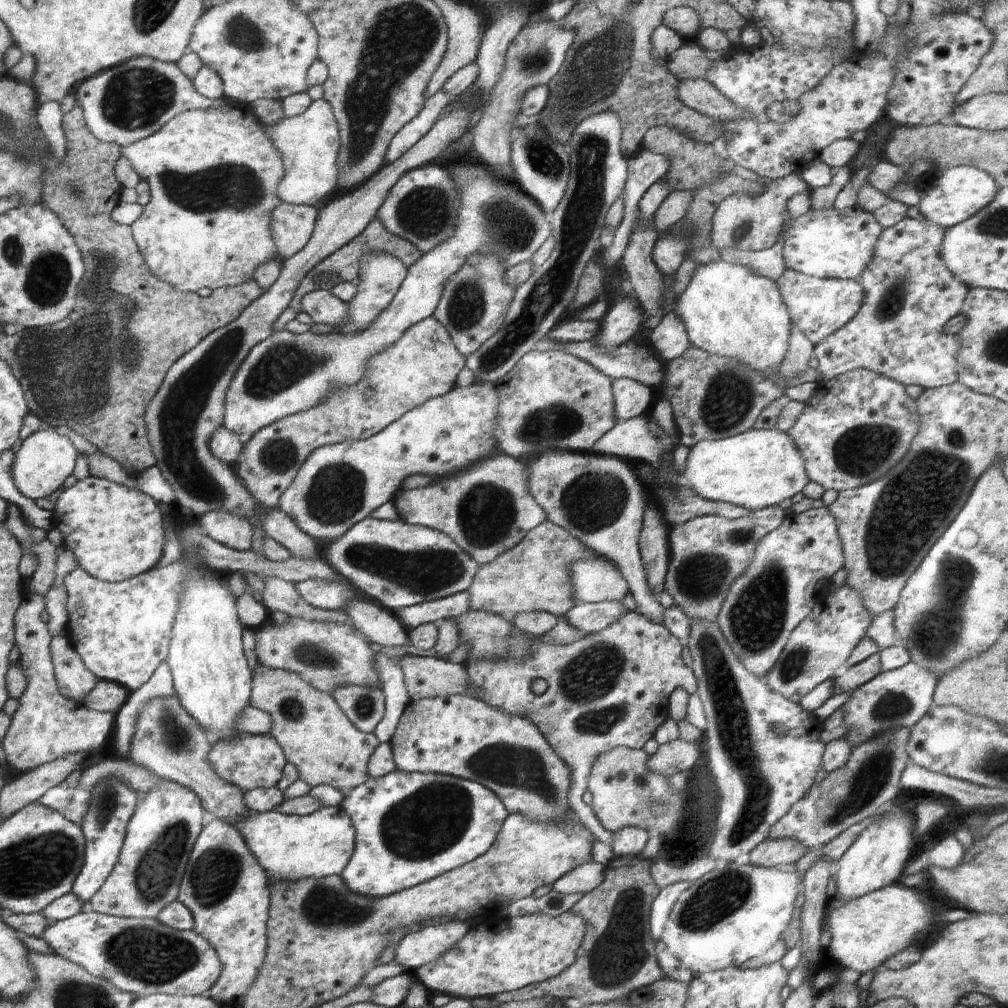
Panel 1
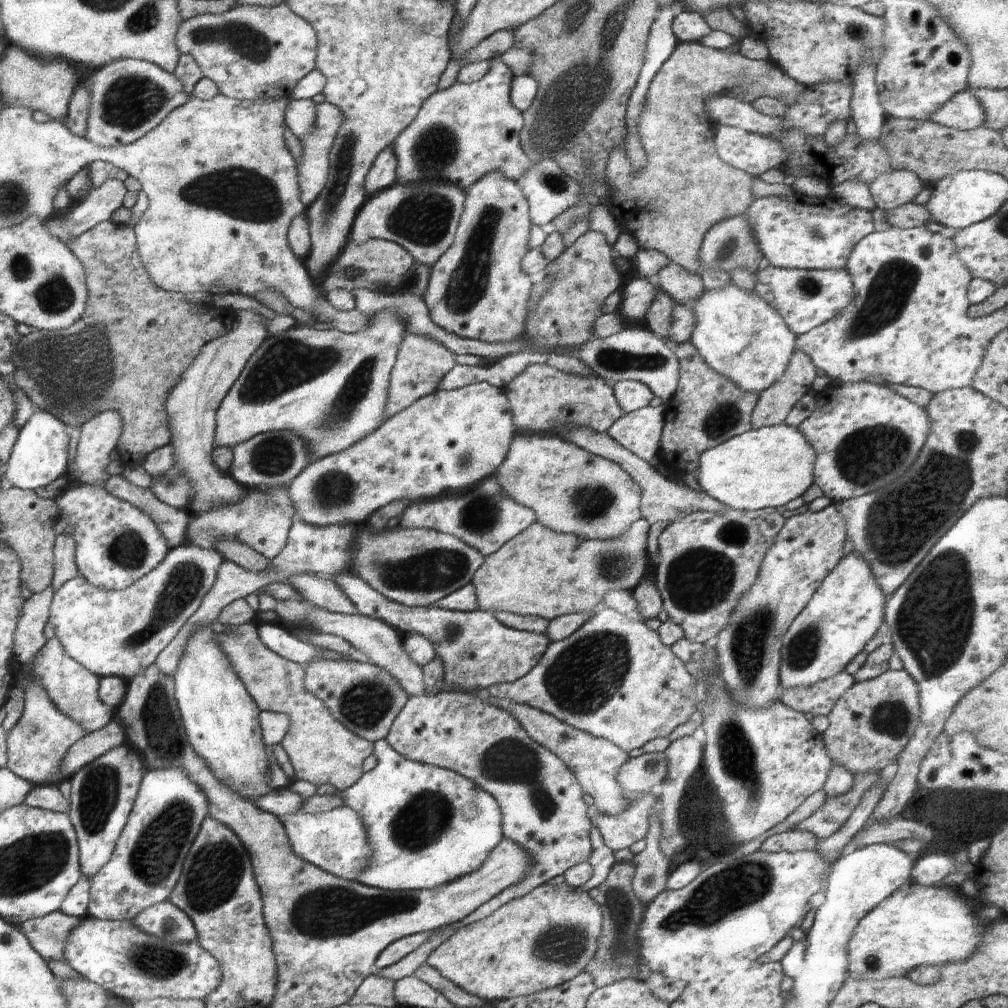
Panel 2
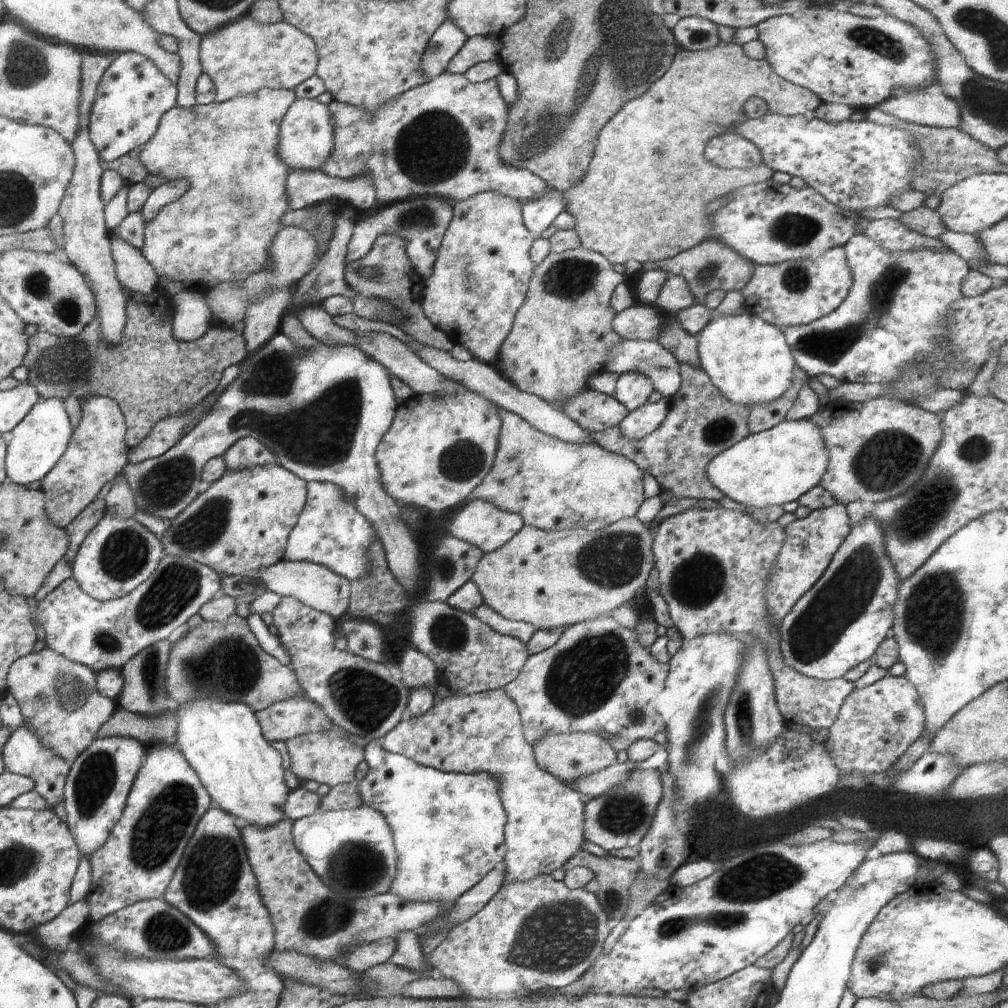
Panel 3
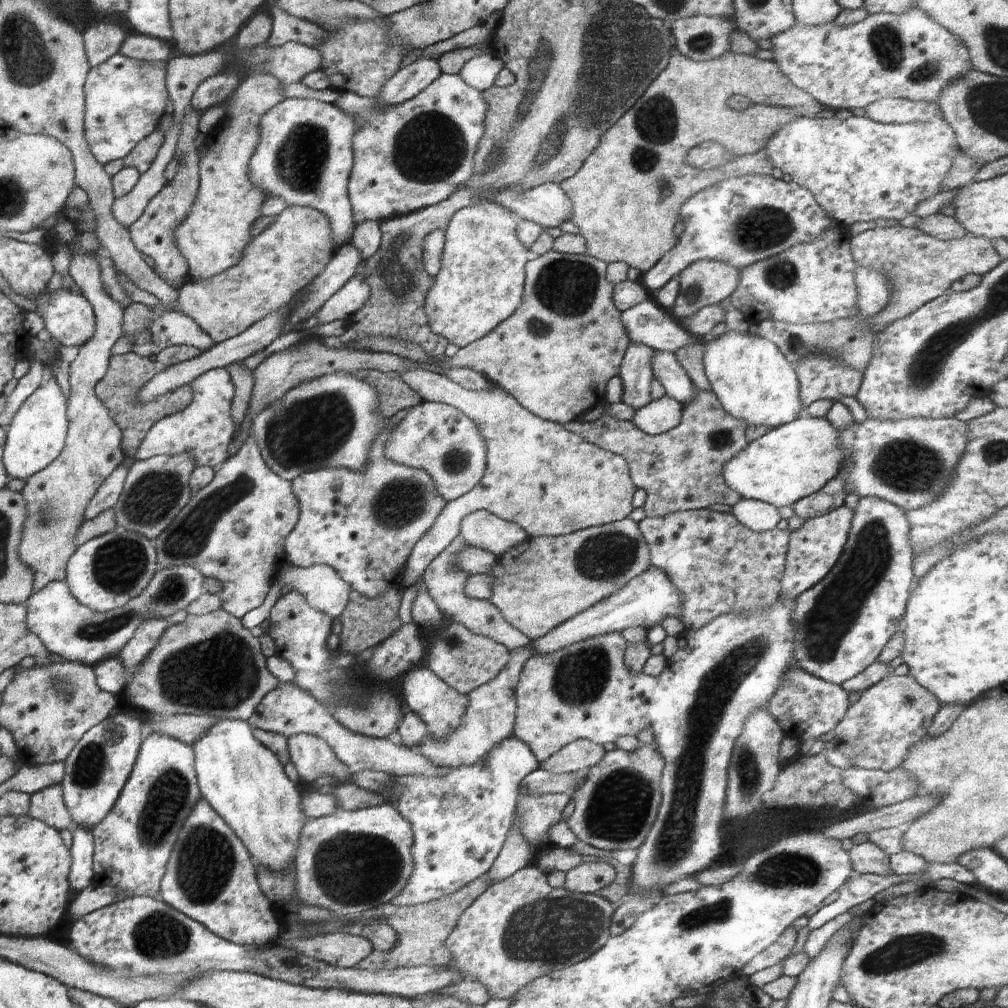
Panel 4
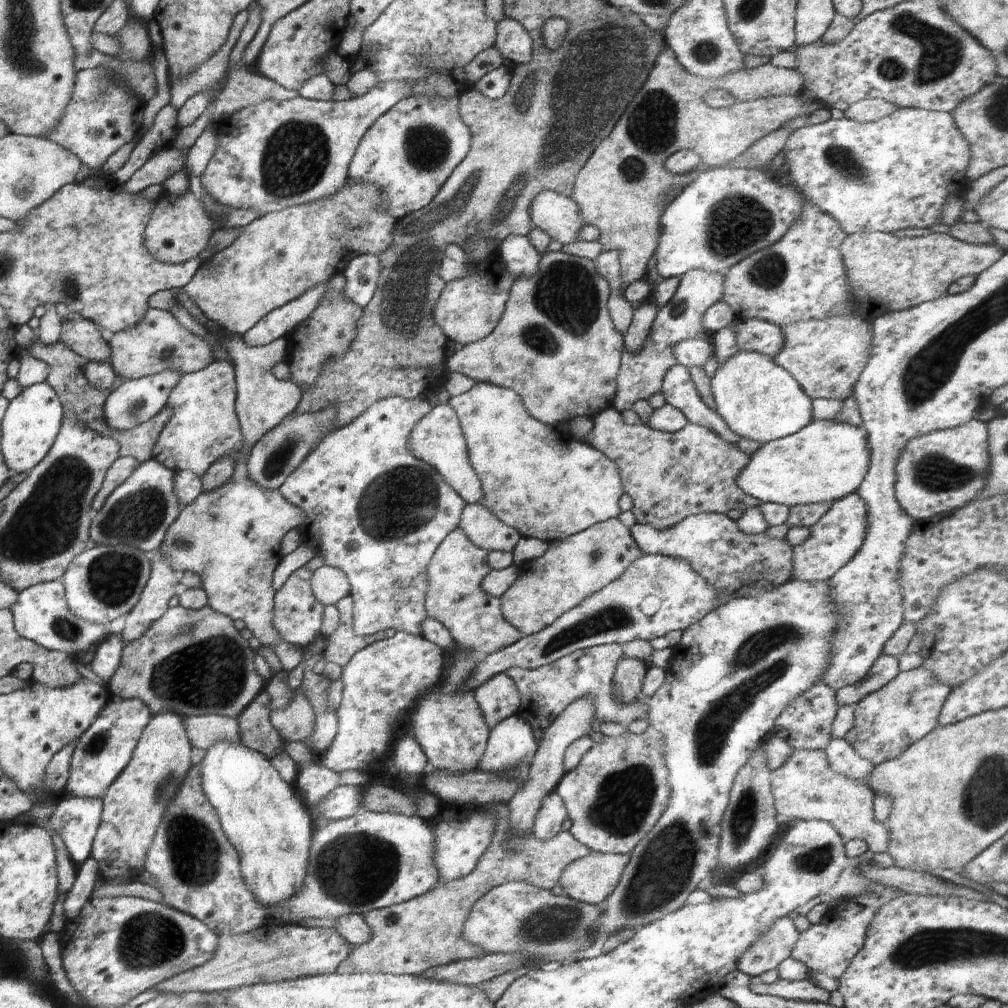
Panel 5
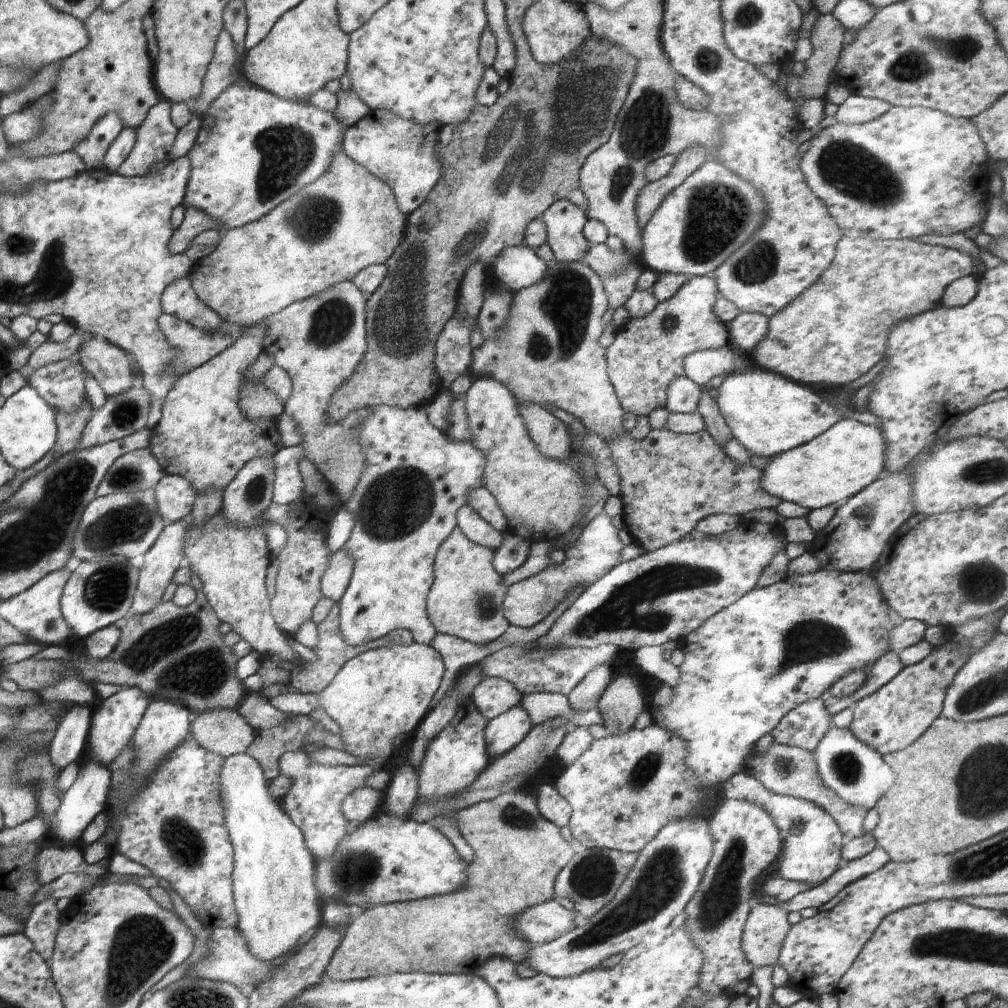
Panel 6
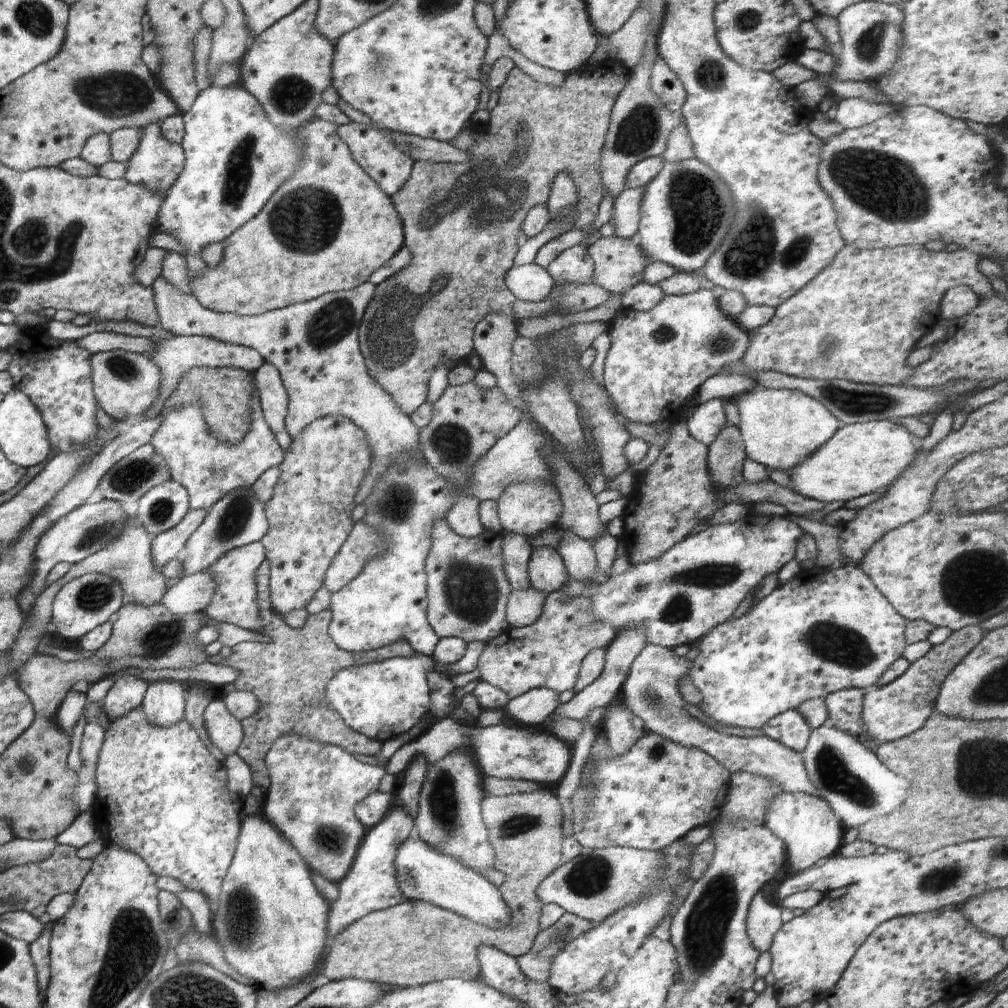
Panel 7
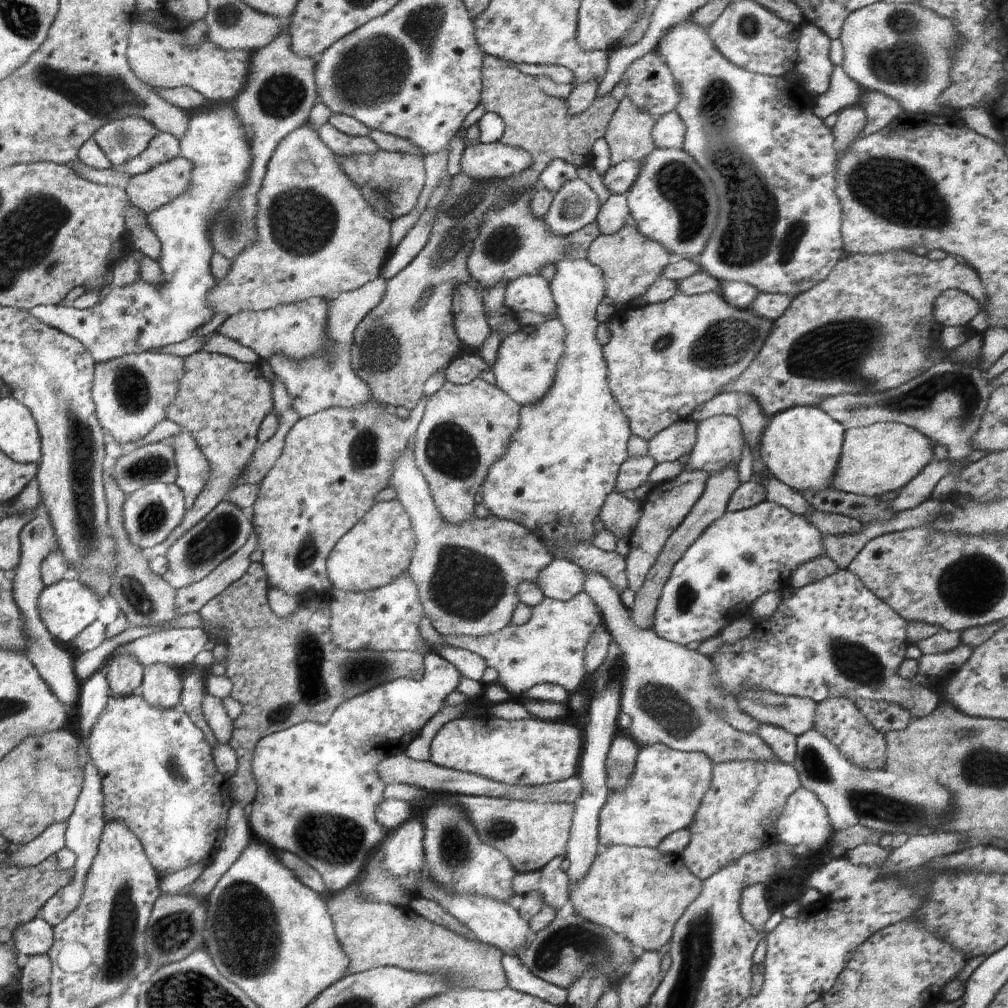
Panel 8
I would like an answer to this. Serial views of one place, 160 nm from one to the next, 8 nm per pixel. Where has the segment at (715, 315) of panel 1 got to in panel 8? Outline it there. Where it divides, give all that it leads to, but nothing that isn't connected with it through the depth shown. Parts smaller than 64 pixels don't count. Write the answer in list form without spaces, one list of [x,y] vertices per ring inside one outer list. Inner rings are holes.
[[[819,406],[789,408],[769,419],[761,434],[758,455],[770,476],[799,492],[823,491],[831,488],[845,437],[843,424],[828,416]]]

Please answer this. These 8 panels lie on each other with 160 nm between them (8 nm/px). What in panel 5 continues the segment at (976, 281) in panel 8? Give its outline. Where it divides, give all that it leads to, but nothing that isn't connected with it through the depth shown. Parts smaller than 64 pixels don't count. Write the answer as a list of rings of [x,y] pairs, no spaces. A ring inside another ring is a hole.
[[[870,231],[846,235],[841,253],[855,309],[845,315],[782,325],[784,346],[772,357],[796,379],[811,399],[846,400],[851,394],[871,355],[872,327],[877,316],[946,296],[953,282],[963,276],[977,277],[1004,255],[1004,250],[992,245],[967,243],[943,233],[900,238],[892,233]]]

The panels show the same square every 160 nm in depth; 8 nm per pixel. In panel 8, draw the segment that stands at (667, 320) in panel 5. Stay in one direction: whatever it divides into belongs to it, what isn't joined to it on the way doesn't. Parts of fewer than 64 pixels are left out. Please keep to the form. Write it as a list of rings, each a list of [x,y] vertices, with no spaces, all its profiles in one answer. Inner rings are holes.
[[[677,292],[661,303],[616,310],[609,320],[609,328],[610,341],[603,346],[608,386],[628,417],[631,434],[648,442],[661,430],[688,418],[696,407],[724,393],[754,360],[773,329],[773,322],[758,316],[751,309],[736,308],[719,293],[687,295]]]

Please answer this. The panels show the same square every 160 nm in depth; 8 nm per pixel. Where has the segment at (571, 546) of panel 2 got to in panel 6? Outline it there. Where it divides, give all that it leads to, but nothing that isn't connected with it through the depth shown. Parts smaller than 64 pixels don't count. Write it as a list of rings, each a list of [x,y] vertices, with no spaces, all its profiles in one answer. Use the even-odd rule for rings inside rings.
[[[600,513],[583,526],[577,545],[566,549],[567,558],[562,565],[550,564],[544,571],[509,586],[503,602],[506,620],[510,625],[525,629],[538,624],[556,608],[572,587],[591,585],[620,563],[620,552],[624,547],[611,517]]]

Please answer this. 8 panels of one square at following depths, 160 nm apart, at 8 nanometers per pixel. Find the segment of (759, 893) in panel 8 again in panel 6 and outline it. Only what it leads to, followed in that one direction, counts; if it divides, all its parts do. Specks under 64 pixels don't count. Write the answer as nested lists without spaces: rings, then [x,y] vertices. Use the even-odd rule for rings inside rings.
[[[755,903],[743,928],[741,947],[755,968],[775,966],[790,923],[787,912],[776,905]]]

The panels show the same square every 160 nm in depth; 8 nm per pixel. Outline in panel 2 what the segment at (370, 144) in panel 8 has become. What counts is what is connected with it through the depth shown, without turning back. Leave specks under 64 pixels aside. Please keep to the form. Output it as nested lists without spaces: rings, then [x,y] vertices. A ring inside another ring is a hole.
[[[499,58],[490,62],[489,71],[476,82],[461,83],[457,80],[445,89],[437,88],[436,92],[424,99],[412,122],[389,144],[397,160],[395,173],[398,183],[442,181],[465,191],[480,177],[499,172],[519,184],[532,163],[520,146],[519,132],[524,126],[522,113],[514,108],[510,100],[514,74]],[[325,101],[316,106],[316,122],[313,132],[302,140],[303,150],[299,159],[299,189],[302,193],[302,201],[307,206],[316,200],[320,191],[324,188],[329,173],[329,154],[338,129],[345,119],[344,113],[339,106]]]

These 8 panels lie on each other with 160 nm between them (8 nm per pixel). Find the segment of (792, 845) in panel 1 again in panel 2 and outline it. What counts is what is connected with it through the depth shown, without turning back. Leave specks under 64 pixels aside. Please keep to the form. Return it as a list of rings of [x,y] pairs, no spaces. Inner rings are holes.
[[[791,829],[781,834],[768,837],[758,851],[777,853],[780,851],[803,851],[816,848],[818,838],[814,833]]]

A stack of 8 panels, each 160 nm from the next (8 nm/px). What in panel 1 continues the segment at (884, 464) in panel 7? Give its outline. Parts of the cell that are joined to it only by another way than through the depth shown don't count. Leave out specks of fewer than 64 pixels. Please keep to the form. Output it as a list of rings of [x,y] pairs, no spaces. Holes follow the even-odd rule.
[[[752,428],[725,439],[700,441],[689,451],[682,479],[699,497],[732,503],[748,511],[777,506],[803,492],[809,481],[799,448],[788,433],[776,428]]]

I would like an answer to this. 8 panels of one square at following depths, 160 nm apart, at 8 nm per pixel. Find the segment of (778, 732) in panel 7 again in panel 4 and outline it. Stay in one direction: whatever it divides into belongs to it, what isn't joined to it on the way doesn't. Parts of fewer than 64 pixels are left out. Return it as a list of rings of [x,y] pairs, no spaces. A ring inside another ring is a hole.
[[[791,667],[787,670],[785,678],[781,681],[777,691],[771,696],[768,704],[768,711],[770,716],[780,725],[784,737],[797,738],[800,742],[800,755],[810,756],[825,751],[825,742],[820,738],[833,728],[844,718],[848,710],[848,693],[842,688],[842,685],[835,685],[834,683],[826,682],[804,669]]]

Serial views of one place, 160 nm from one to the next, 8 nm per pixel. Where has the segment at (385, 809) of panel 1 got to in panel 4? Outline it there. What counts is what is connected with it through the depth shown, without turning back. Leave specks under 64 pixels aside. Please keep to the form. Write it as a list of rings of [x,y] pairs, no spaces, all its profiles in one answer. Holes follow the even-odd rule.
[[[512,734],[502,743],[492,747],[483,759],[470,766],[444,770],[440,775],[431,777],[393,777],[397,781],[394,802],[391,803],[386,794],[382,796],[412,823],[414,838],[411,851],[415,867],[410,880],[391,903],[402,906],[427,903],[459,891],[475,878],[487,873],[515,820],[520,783],[527,774],[539,766],[540,763],[529,744]]]

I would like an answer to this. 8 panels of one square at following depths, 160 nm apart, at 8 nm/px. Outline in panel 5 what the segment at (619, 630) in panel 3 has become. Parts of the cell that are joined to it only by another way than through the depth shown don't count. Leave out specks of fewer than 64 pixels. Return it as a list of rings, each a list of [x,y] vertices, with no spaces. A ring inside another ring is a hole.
[[[606,643],[574,651],[537,669],[510,667],[505,671],[513,680],[513,684],[516,684],[521,696],[520,708],[516,715],[530,725],[538,745],[544,729],[547,729],[550,723],[564,712],[564,708],[576,699],[588,697],[593,700],[595,718],[591,723],[591,730],[586,734],[588,736],[597,732],[599,724],[603,722],[615,722],[626,726],[633,720],[646,718],[647,696],[640,697],[631,705],[624,705],[623,702],[616,701],[614,698],[613,674],[622,656],[623,649],[618,643]]]

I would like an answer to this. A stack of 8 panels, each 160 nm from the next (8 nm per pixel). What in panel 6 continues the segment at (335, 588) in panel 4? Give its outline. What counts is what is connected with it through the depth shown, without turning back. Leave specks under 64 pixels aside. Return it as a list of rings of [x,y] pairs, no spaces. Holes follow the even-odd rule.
[[[344,549],[333,552],[329,566],[321,578],[321,593],[338,603],[348,588],[354,566],[354,559]]]

